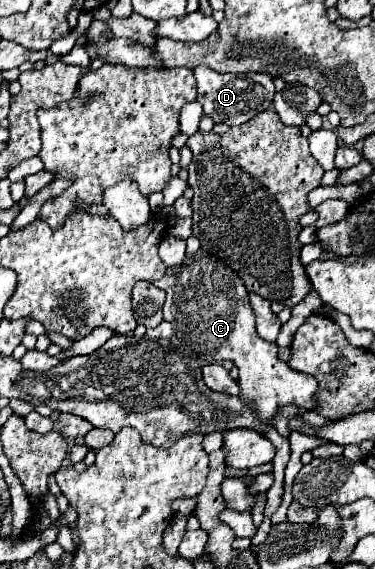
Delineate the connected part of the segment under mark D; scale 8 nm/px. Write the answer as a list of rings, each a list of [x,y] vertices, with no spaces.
[[[196,66],[194,78],[198,84],[198,98],[204,108],[204,114],[212,116],[214,122],[224,122],[228,126],[240,126],[246,120],[254,118],[256,114],[264,112],[276,94],[272,78],[266,74],[244,72],[244,74],[222,74],[208,66]]]

